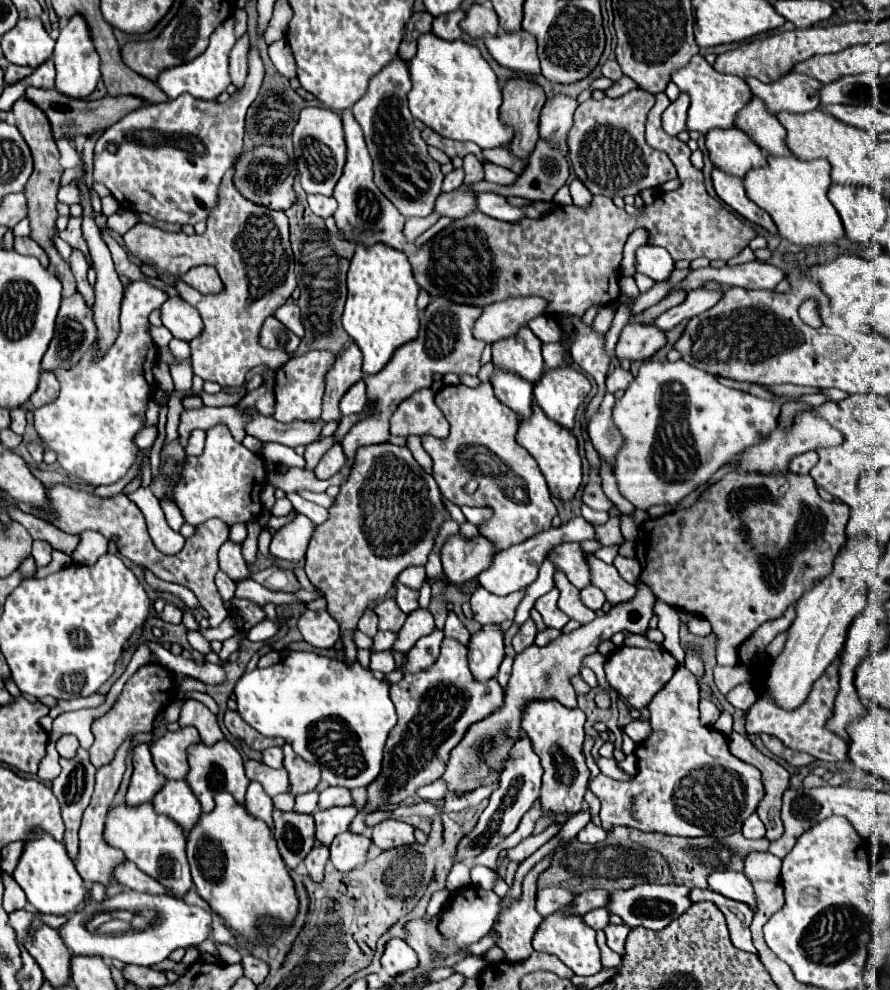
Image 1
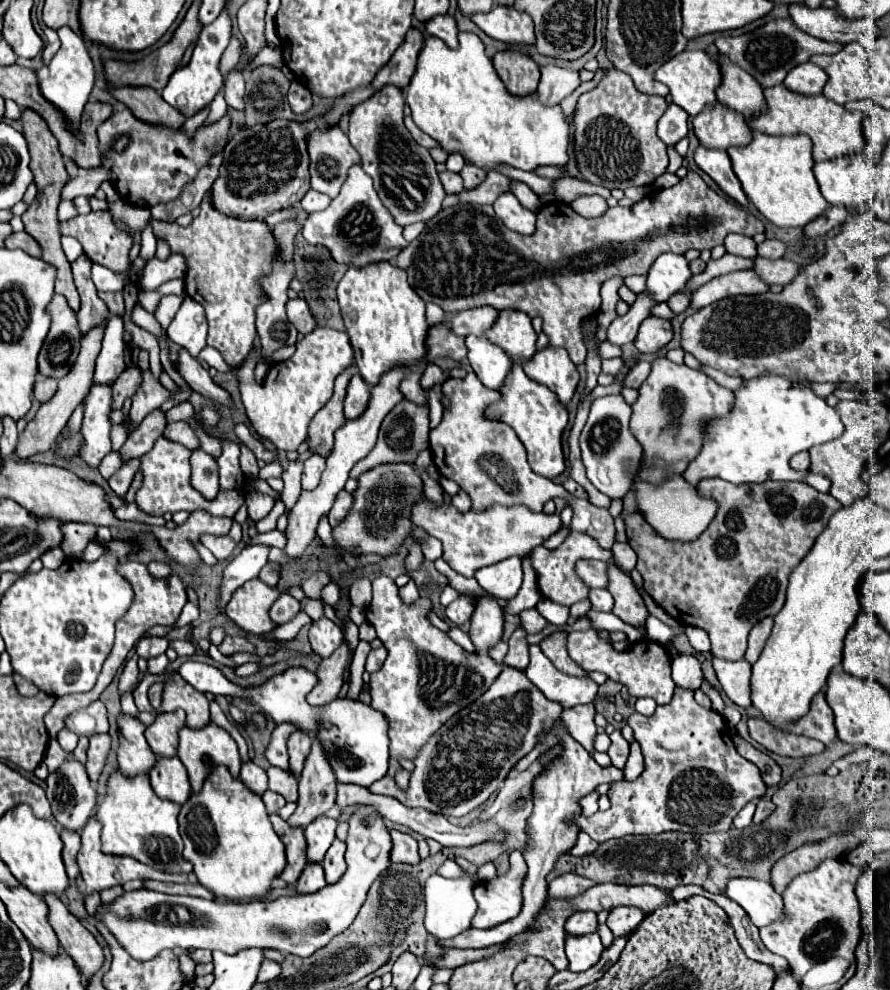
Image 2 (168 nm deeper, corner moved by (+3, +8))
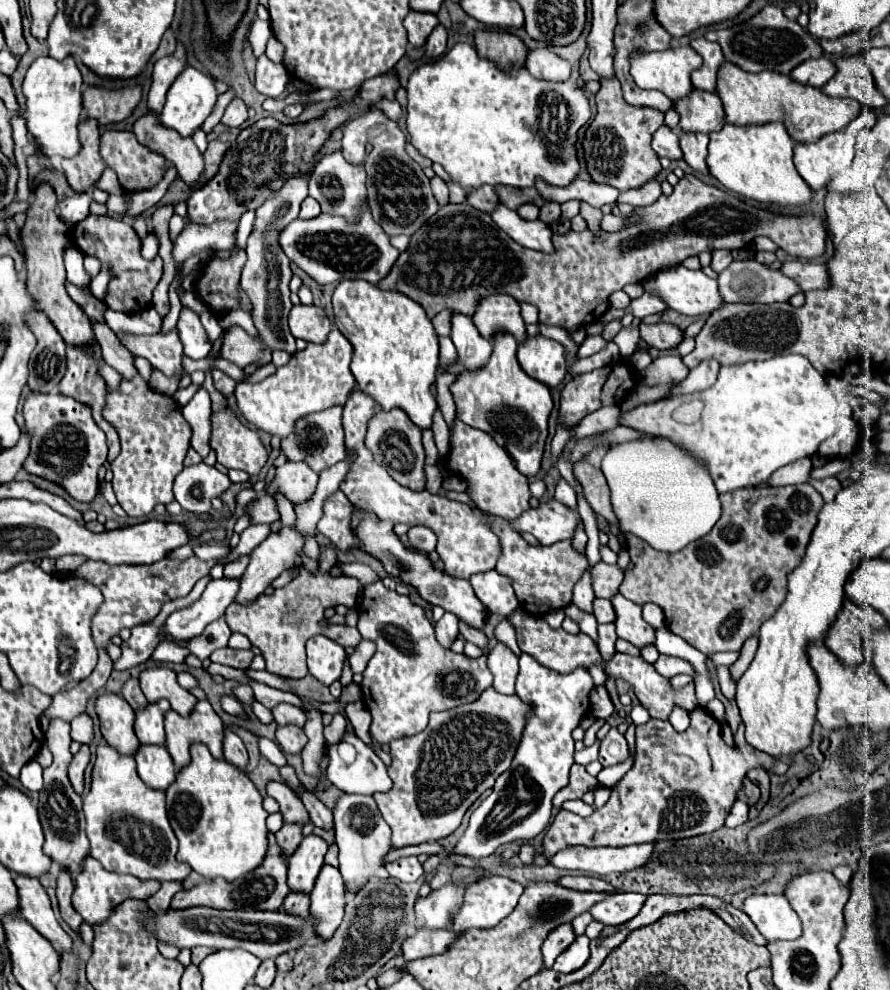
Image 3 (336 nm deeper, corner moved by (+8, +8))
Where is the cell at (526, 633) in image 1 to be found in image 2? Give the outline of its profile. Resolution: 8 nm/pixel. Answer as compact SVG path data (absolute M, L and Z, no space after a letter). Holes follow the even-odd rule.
M518 628L508 640L508 654L504 658L504 666L516 670L526 670L528 666L528 644L526 644L526 632L522 628Z

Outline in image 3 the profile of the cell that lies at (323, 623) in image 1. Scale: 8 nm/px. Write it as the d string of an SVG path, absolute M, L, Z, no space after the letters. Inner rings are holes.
M317 634L307 640L307 666L309 672L319 678L325 686L341 678L345 650L331 638Z

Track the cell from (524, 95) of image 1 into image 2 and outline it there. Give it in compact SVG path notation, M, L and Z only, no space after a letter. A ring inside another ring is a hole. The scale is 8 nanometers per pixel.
M502 50L494 54L492 62L508 92L524 96L536 90L540 80L540 68L528 54L522 54L518 50Z

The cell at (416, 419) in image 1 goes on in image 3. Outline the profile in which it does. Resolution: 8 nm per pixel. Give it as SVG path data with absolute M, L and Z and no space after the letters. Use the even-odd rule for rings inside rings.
M393 408L389 412L381 410L369 420L369 430L365 438L365 446L371 450L375 462L383 466L393 480L397 480L401 486L411 490L423 490L425 488L425 474L423 474L423 444L421 444L421 430L411 422L411 418L401 408Z

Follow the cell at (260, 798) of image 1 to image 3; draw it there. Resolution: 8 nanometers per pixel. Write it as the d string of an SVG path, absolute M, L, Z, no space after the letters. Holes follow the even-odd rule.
M225 730L223 746L225 746L225 760L231 762L233 766L237 766L239 770L245 770L249 754L247 754L247 748L245 748L243 740L237 734L233 734L231 730Z

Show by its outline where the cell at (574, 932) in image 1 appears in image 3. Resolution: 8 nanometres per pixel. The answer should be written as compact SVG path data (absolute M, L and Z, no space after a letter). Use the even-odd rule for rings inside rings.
M583 934L577 938L577 942L573 942L553 964L553 970L557 972L575 972L579 970L587 960L589 960L589 938Z

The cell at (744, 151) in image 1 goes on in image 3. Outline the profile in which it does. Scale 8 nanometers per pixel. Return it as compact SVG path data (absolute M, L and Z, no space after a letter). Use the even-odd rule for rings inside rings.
M693 90L693 94L689 94L689 96L691 98L673 102L673 108L681 116L679 126L685 132L711 134L725 126L725 110L723 110L723 102L717 94Z

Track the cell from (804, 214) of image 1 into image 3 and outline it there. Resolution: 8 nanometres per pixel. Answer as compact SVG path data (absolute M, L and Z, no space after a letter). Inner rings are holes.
M781 122L749 128L725 124L723 130L711 134L709 138L709 172L727 190L749 200L777 206L805 206L811 202L813 192L793 162L795 140L789 136L787 128Z

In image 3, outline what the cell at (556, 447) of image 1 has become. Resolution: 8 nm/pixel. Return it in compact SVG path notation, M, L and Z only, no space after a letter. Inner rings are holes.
M511 336L493 338L493 354L487 366L477 372L459 374L451 386L457 414L473 428L485 430L509 452L515 466L525 476L537 476L547 440L547 424L553 410L553 398L543 382L527 376L517 362L517 342Z

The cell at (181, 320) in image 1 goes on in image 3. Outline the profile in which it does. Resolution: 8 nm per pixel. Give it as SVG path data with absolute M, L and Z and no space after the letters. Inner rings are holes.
M191 308L181 310L179 322L177 322L177 332L179 332L179 340L183 344L185 356L199 360L211 352L211 342L207 340L207 334L205 334L205 328L201 326L199 314L193 312Z

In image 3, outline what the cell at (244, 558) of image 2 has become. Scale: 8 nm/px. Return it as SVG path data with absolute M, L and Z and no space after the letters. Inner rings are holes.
M219 578L211 580L201 594L199 602L189 608L173 612L165 622L165 636L177 640L189 640L199 636L207 624L221 618L227 606L235 600L239 592L241 578Z

